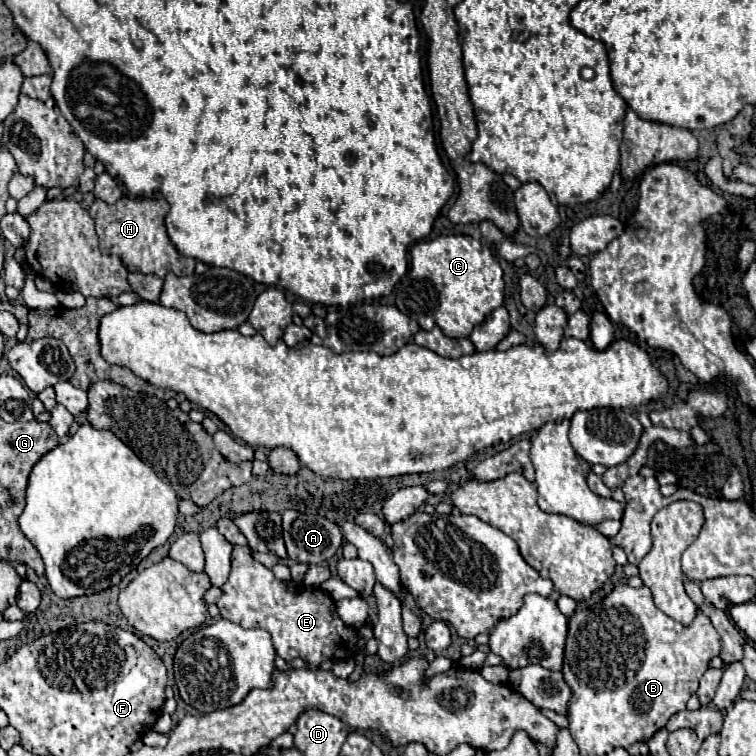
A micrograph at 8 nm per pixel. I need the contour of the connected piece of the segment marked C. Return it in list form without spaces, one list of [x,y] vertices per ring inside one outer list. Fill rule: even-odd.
[[[462,234],[438,236],[434,240],[416,242],[410,248],[410,270],[400,280],[400,286],[396,290],[396,308],[402,314],[408,314],[412,320],[416,320],[422,330],[432,330],[434,326],[440,326],[448,338],[466,338],[470,336],[472,328],[486,318],[486,314],[490,314],[494,308],[502,304],[504,304],[504,272],[494,254],[490,252],[490,248],[480,240]]]

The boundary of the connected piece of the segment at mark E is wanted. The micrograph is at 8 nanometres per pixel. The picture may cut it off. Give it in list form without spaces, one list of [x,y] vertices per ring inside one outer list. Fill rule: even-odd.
[[[234,546],[232,572],[228,582],[222,586],[218,608],[222,618],[236,622],[242,628],[262,628],[270,632],[278,656],[286,662],[300,656],[308,660],[314,670],[330,658],[342,660],[356,654],[358,632],[340,622],[334,600],[320,588],[300,588],[300,592],[284,590],[284,584],[274,576],[274,572],[252,556],[250,546]]]

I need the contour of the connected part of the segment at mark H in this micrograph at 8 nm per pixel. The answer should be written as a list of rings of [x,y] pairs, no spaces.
[[[154,192],[154,196],[150,198],[122,196],[116,204],[94,200],[88,212],[96,222],[100,252],[118,254],[130,272],[156,274],[160,278],[164,278],[166,272],[176,272],[178,276],[184,272],[186,274],[194,272],[194,260],[192,258],[184,260],[184,256],[178,252],[178,248],[170,242],[166,234],[164,216],[168,214],[168,202],[160,196],[160,192]]]

